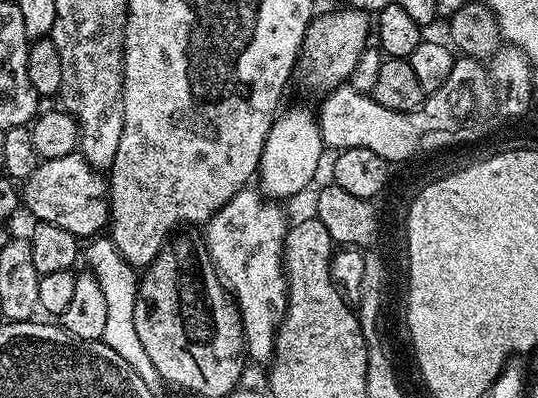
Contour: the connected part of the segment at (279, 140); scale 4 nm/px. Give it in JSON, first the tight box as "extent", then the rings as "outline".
{"extent":[259,108,323,202],"outline":[[[303,108],[284,112],[274,119],[267,134],[259,169],[260,191],[277,202],[286,202],[285,200],[291,199],[292,196],[299,195],[312,182],[313,175],[321,164],[321,152],[323,153],[321,131],[317,129],[314,115]]]}

